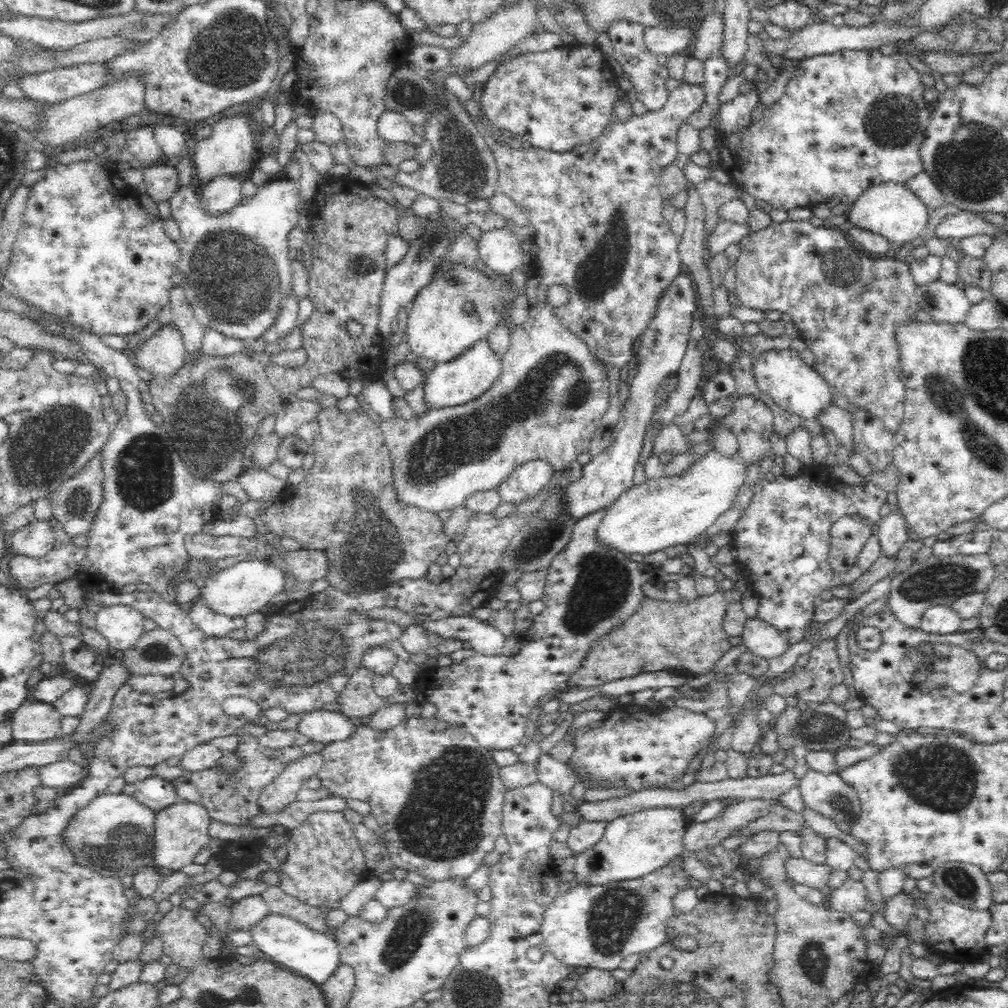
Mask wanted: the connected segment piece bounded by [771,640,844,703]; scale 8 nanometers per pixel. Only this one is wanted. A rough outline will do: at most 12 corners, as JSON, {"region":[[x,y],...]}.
{"region":[[836,642],[818,644],[808,664],[776,680],[772,693],[824,703],[844,680]]}

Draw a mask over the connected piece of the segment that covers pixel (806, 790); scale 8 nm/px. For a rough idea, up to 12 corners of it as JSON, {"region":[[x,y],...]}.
{"region":[[809,768],[797,788],[810,808],[849,823],[857,792],[836,773]]}

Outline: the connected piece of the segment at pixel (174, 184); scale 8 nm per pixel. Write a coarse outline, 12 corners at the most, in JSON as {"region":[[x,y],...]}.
{"region":[[175,161],[143,167],[147,194],[168,202],[179,190]]}

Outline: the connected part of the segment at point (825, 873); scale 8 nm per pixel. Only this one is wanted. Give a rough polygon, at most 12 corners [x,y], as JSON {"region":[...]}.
{"region":[[786,858],[784,869],[791,883],[811,888],[828,887],[826,864]]}

